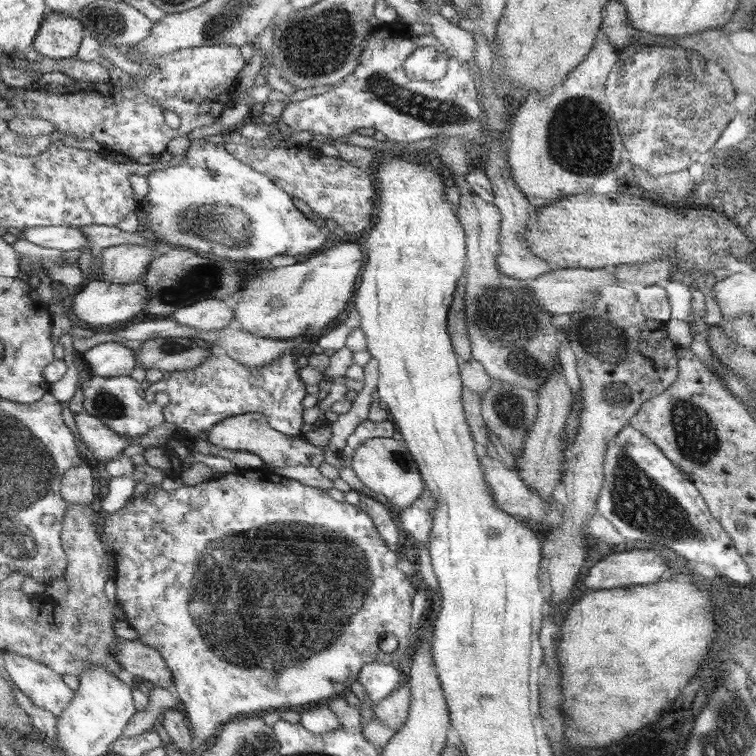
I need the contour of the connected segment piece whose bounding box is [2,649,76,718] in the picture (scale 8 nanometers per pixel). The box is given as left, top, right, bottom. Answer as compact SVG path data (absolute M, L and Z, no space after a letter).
M2 650L3 665L9 680L25 694L35 706L48 710L59 718L76 696L59 672L39 660L15 651Z

